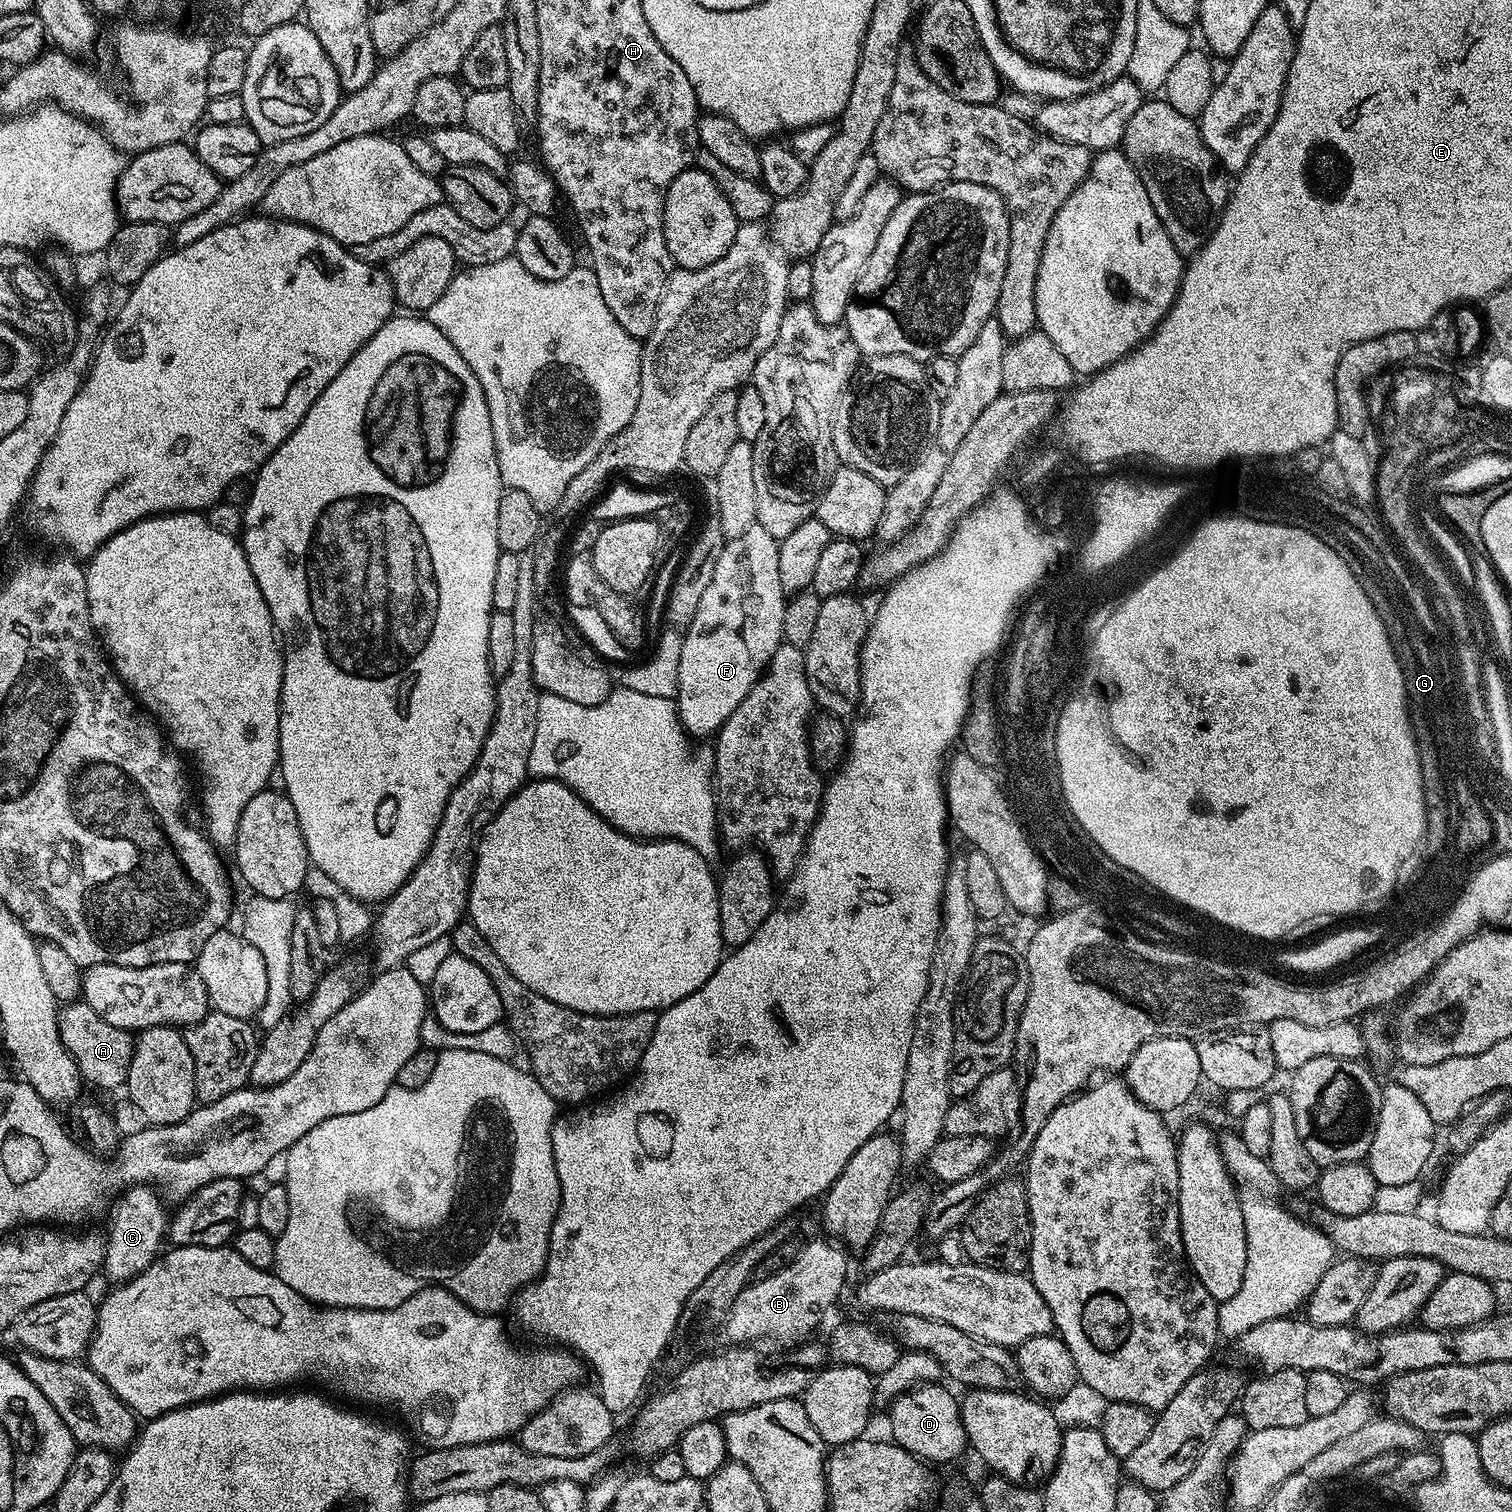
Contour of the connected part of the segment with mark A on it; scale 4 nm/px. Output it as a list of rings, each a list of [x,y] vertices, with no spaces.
[[[68,1002],[59,1009],[58,1030],[62,1046],[66,1046],[78,1066],[81,1077],[87,1083],[89,1080],[96,1088],[116,1088],[127,1081],[134,1047],[134,1036],[128,1029],[110,1026],[110,1022],[98,1018],[98,1014],[94,1014],[88,1004]]]

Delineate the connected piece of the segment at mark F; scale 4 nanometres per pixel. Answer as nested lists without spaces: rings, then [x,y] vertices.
[[[758,523],[746,530],[746,534],[738,534],[738,538],[725,543],[718,566],[714,566],[714,578],[702,593],[698,614],[694,614],[694,622],[690,622],[683,633],[682,658],[678,662],[678,690],[674,699],[680,724],[689,737],[715,737],[726,718],[738,710],[738,702],[742,702],[742,698],[746,698],[746,694],[750,694],[750,690],[759,682],[774,650],[778,650],[784,639],[782,618],[786,594],[782,590],[782,582],[778,582],[779,549],[776,539],[766,534]]]

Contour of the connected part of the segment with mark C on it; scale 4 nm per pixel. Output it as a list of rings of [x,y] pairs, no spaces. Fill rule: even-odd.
[[[129,1186],[115,1197],[111,1205],[112,1217],[108,1220],[106,1231],[102,1272],[113,1280],[113,1285],[119,1286],[126,1280],[132,1280],[158,1258],[160,1239],[165,1239],[170,1216],[167,1211],[164,1213],[165,1201],[158,1192],[156,1197],[156,1192],[157,1189],[152,1186]]]

